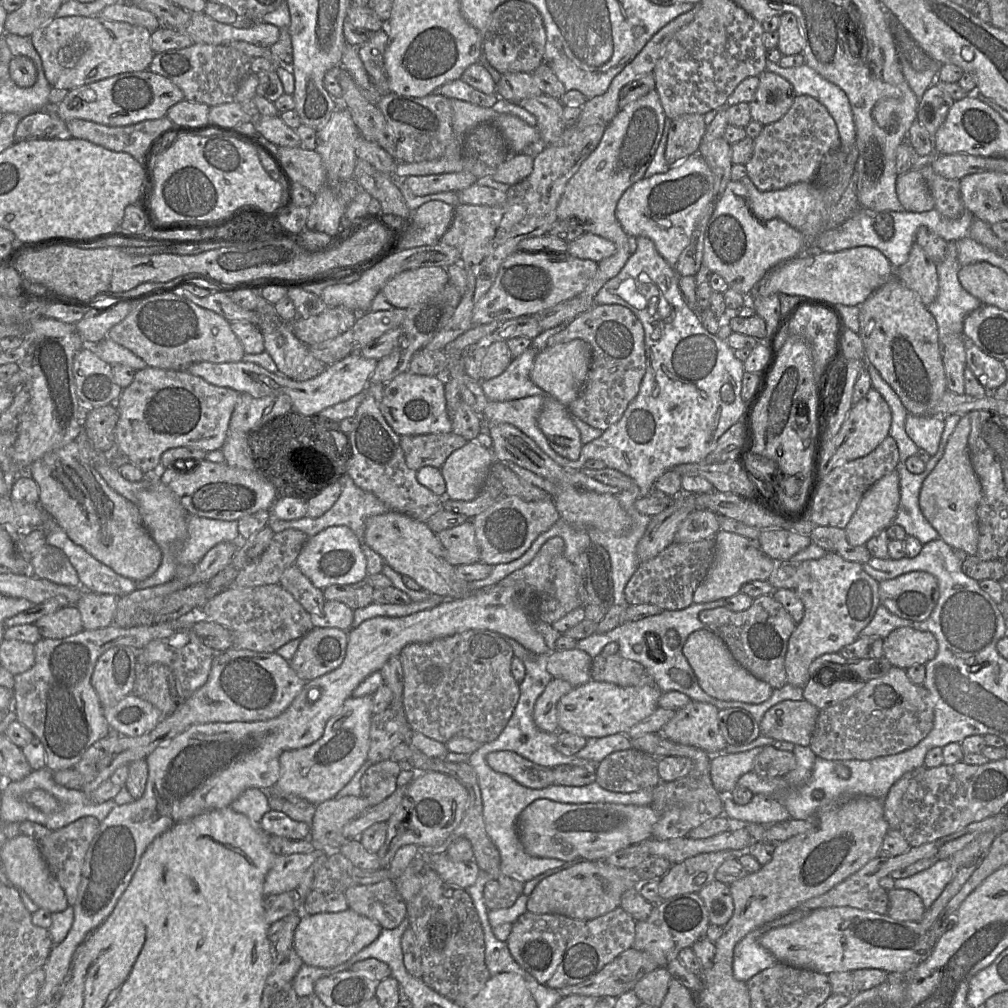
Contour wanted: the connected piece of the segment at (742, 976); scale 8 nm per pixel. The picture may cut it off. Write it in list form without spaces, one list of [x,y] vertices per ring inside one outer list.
[[[803,909],[787,913],[743,937],[734,947],[732,963],[734,977],[739,981],[747,982],[754,975],[778,963],[775,957],[761,946],[760,937],[770,929],[786,926],[802,919],[810,911],[812,910]]]

